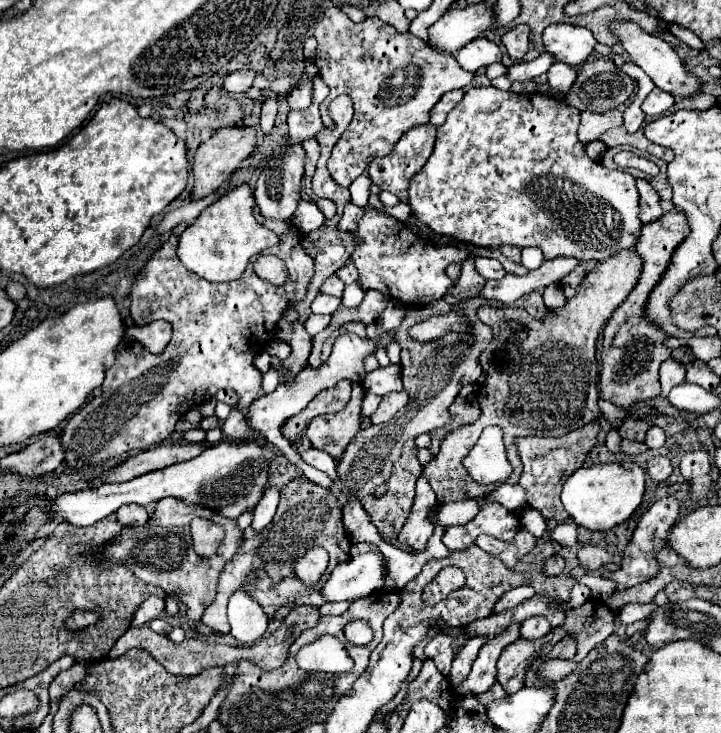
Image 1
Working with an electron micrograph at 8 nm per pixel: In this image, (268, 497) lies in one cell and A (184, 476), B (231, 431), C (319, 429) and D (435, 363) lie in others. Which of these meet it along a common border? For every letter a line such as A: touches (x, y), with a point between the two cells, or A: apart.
A: touches (260, 497)
B: apart
C: apart
D: touches (273, 516)

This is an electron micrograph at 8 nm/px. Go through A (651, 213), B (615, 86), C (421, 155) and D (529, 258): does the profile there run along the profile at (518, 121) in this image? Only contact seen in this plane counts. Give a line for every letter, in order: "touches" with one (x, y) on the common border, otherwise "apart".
A: touches (638, 202)
B: touches (571, 104)
C: touches (423, 165)
D: touches (535, 247)

